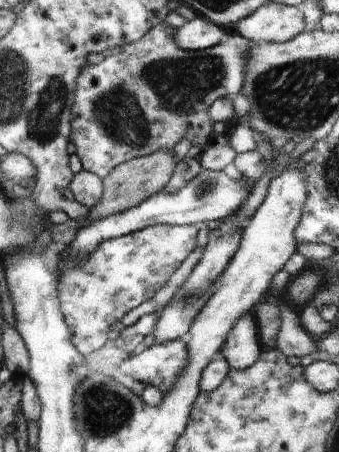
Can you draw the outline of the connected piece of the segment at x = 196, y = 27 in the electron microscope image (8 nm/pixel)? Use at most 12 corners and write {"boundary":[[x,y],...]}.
{"boundary":[[201,16],[176,29],[186,51],[205,50],[229,37]]}

